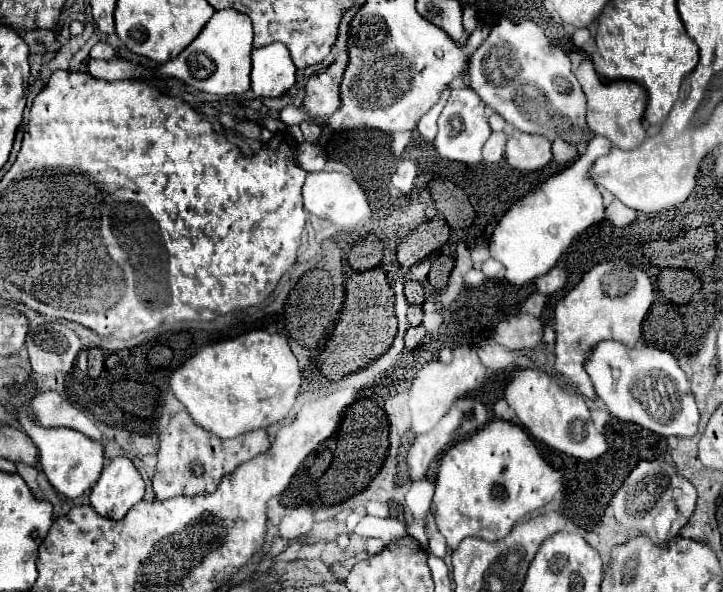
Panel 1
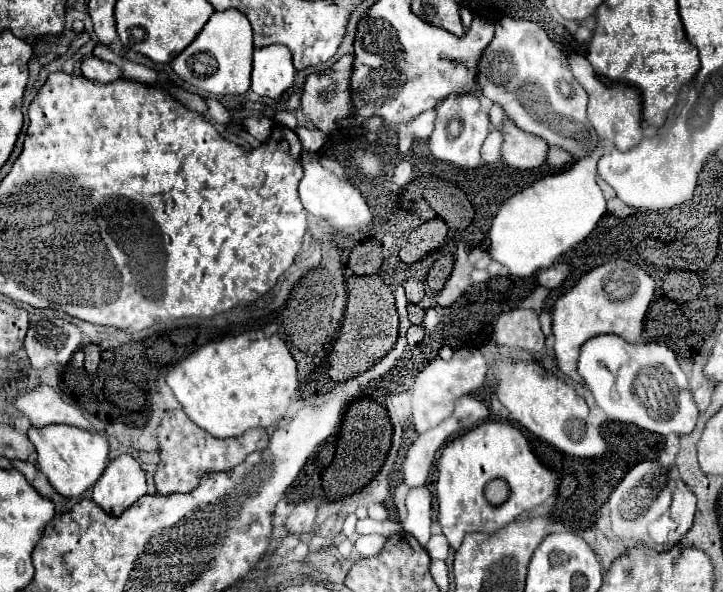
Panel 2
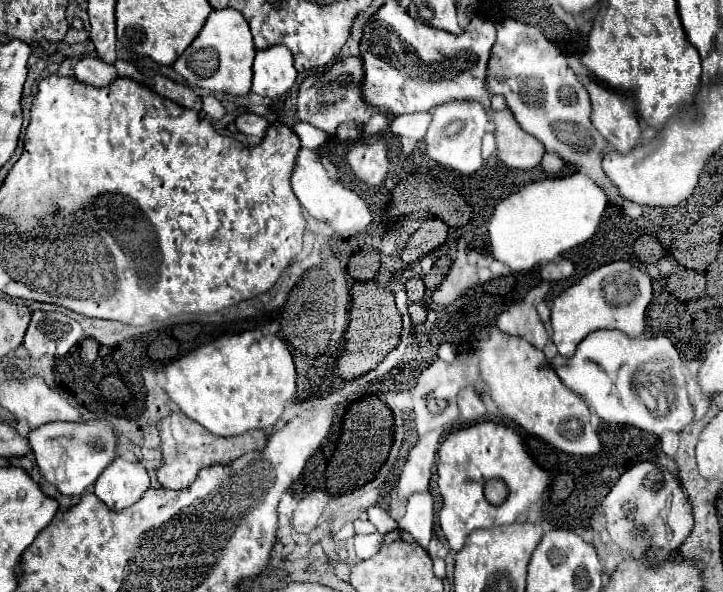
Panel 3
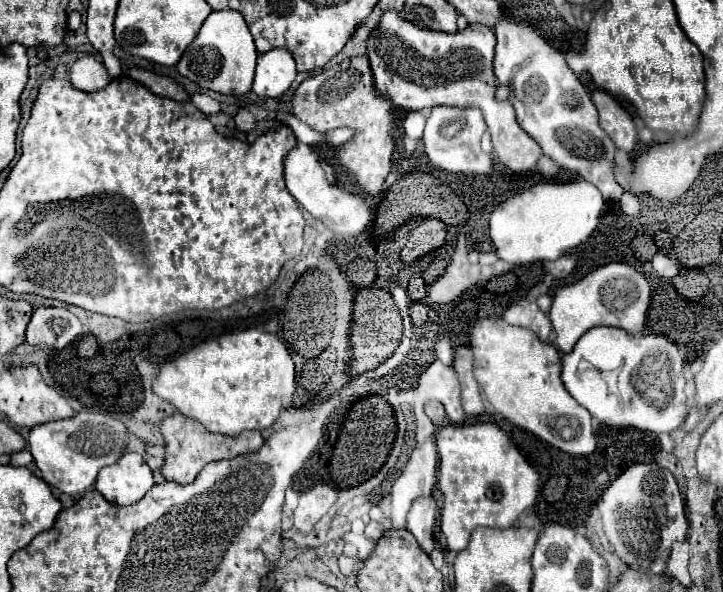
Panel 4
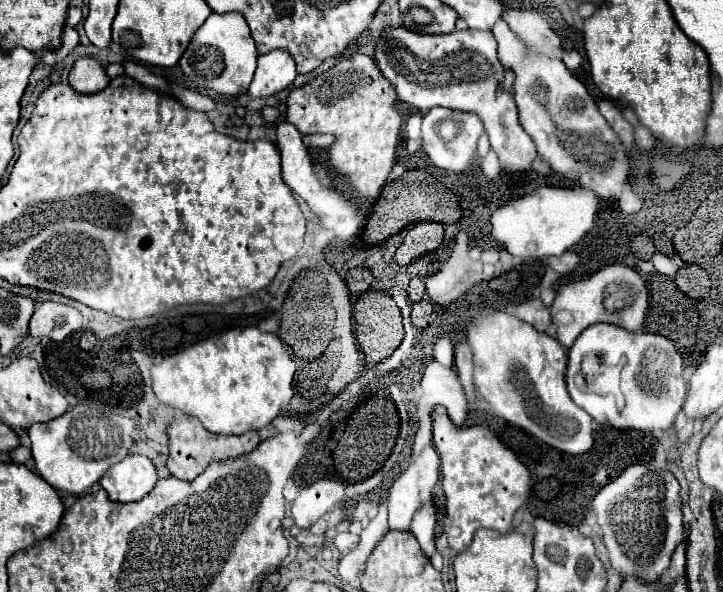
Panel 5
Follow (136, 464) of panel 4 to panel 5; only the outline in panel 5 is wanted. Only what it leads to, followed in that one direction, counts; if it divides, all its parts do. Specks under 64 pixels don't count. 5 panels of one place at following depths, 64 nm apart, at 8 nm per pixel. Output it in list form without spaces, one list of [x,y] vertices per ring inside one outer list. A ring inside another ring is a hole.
[[[128,454],[122,462],[106,470],[100,486],[112,502],[136,502],[154,488],[156,480],[156,468],[146,456]]]

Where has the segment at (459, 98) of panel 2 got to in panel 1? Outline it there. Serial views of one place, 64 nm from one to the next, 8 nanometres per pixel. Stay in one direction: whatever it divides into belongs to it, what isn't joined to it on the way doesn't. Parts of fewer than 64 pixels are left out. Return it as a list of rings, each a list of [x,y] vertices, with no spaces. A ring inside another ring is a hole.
[[[468,86],[454,88],[446,108],[438,118],[438,136],[434,140],[438,154],[456,162],[478,164],[482,160],[482,146],[488,140],[488,136],[490,136],[490,124],[486,118],[484,102]]]

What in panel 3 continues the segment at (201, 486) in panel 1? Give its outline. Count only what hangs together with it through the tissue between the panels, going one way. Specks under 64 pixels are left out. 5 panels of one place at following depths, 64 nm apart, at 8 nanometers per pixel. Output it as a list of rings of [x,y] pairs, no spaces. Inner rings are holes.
[[[176,410],[160,420],[158,432],[160,432],[160,440],[162,440],[162,444],[160,444],[162,466],[156,472],[156,476],[158,476],[160,486],[166,490],[184,490],[186,486],[190,486],[196,480],[198,470],[202,470],[206,466],[214,466],[214,464],[230,464],[246,452],[262,450],[268,440],[264,430],[252,430],[252,432],[232,436],[232,438],[214,436],[206,428],[198,426],[194,420],[186,418],[186,414],[182,414],[180,410]]]

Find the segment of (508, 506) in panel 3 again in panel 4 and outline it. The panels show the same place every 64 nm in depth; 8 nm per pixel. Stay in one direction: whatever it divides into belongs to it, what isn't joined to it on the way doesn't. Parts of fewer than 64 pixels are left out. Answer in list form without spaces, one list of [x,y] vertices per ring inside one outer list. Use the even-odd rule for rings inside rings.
[[[426,410],[426,414],[438,424],[438,486],[444,494],[444,508],[440,516],[442,532],[448,540],[448,550],[460,552],[468,546],[470,532],[478,526],[510,528],[514,520],[536,502],[540,490],[540,474],[530,466],[508,432],[504,432],[500,426],[488,422],[454,426],[446,420],[444,410]],[[492,484],[502,490],[500,500],[490,500],[486,496],[486,490]]]

